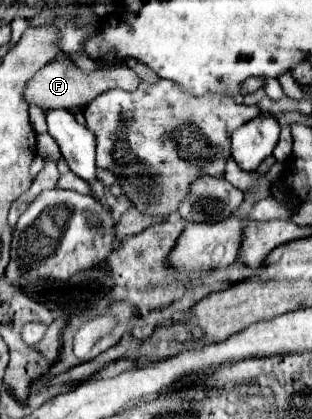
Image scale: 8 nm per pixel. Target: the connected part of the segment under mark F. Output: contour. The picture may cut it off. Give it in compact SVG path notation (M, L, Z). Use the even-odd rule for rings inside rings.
M60 54L56 60L48 62L28 80L26 90L24 90L24 100L28 104L36 104L42 110L86 106L86 104L90 104L90 100L94 100L94 96L98 96L110 88L136 88L138 82L140 82L140 78L124 62L105 66L94 72L86 72L86 70L80 70L68 56Z

